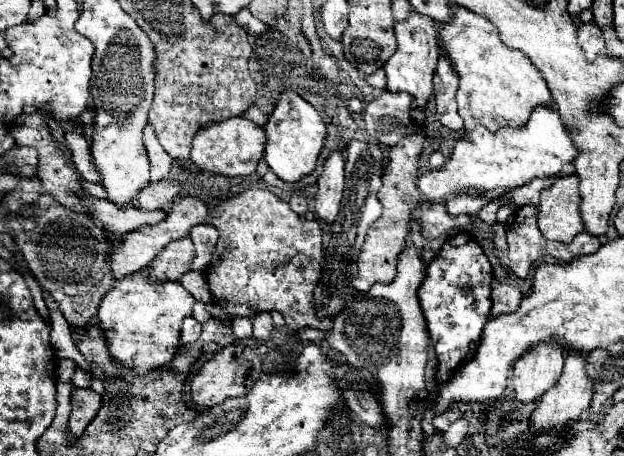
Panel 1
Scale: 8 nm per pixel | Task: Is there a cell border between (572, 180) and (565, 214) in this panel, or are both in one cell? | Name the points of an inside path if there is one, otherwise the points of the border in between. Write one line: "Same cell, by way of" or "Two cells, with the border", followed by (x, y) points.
Same cell, by way of (562, 197)

